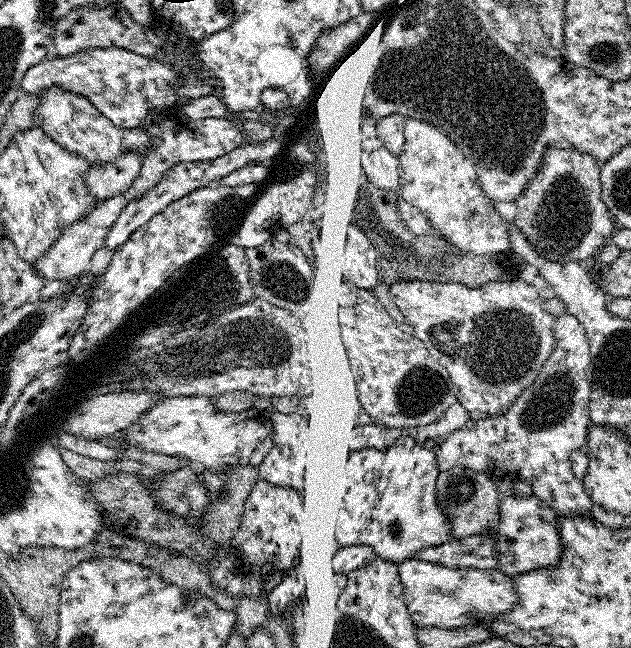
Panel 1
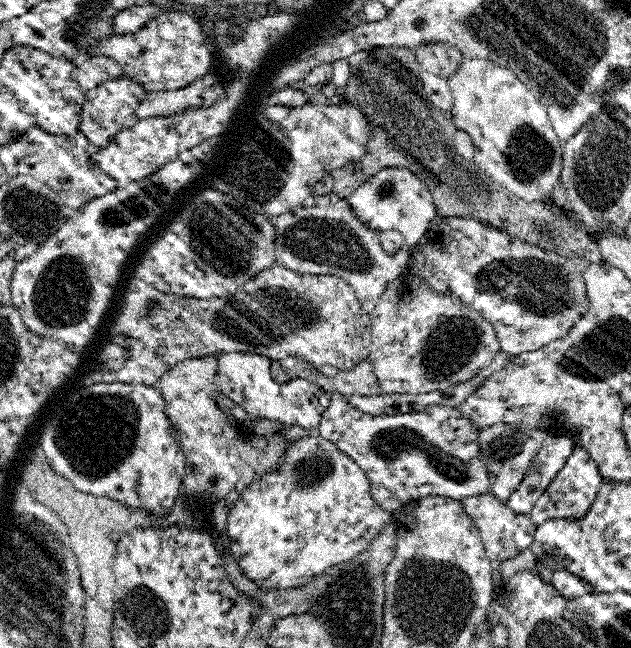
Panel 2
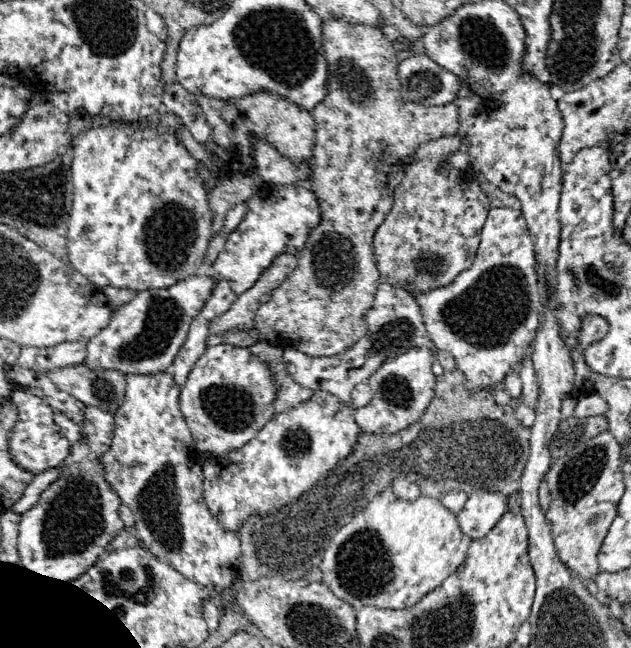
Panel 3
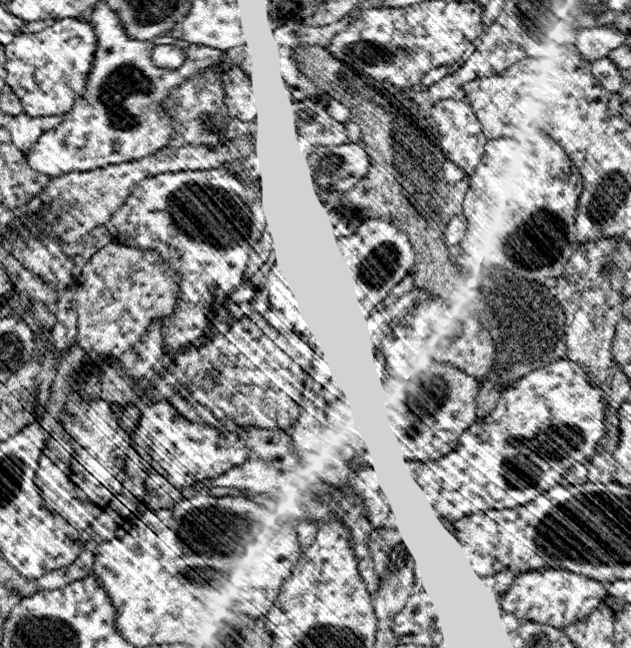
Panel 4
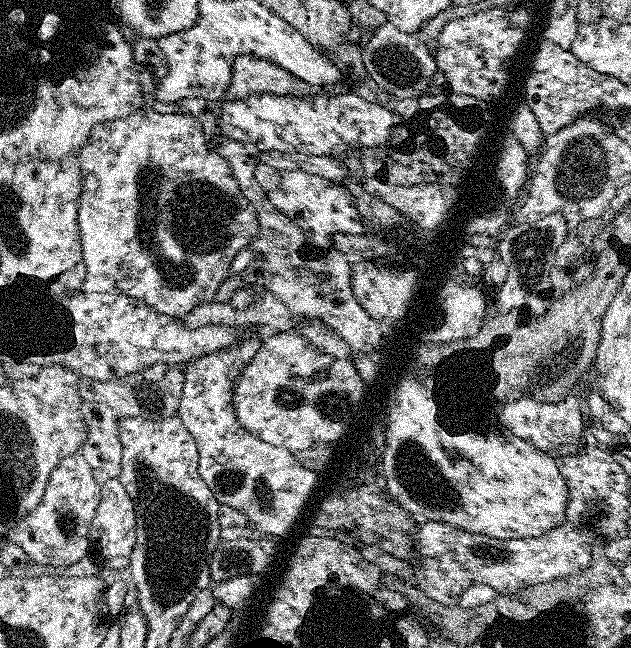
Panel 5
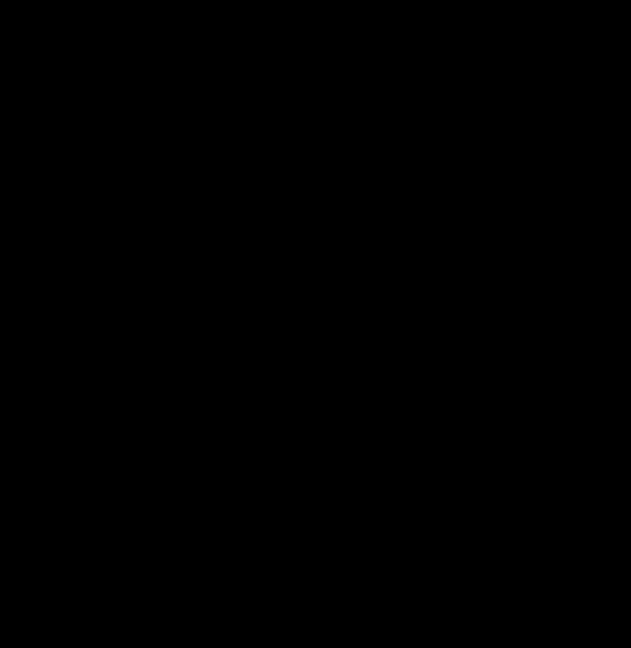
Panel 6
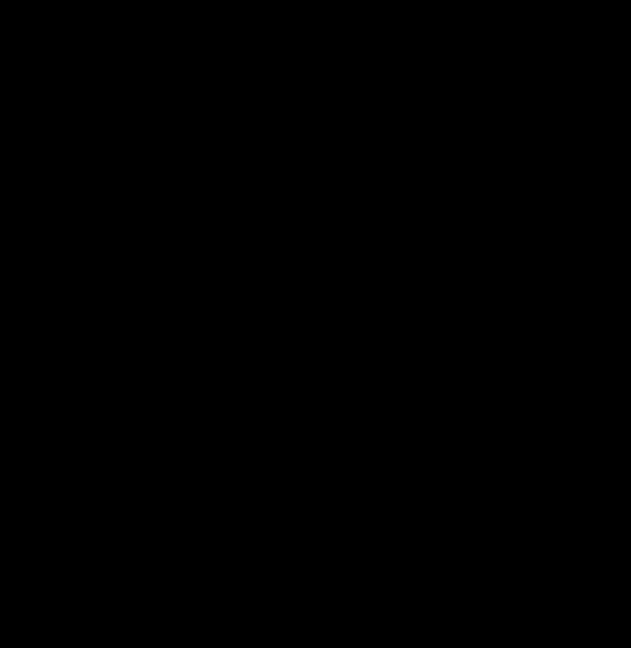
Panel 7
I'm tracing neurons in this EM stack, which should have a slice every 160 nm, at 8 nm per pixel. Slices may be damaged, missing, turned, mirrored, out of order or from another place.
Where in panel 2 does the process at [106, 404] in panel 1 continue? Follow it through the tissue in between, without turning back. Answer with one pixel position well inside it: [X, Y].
[218, 461]

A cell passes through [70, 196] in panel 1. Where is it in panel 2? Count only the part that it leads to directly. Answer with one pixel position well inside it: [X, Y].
[111, 107]

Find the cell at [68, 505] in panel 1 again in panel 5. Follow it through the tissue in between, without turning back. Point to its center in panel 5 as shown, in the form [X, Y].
[234, 20]

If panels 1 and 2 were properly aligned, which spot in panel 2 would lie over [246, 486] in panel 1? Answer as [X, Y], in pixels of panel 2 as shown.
[296, 456]

